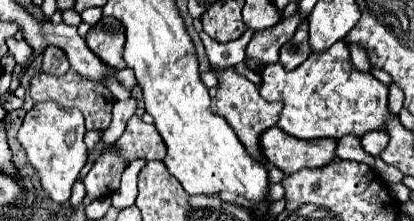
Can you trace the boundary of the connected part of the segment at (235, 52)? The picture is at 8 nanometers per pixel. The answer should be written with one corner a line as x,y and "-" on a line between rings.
246,31
240,39
230,41
226,45
214,41
206,33
202,33
200,37
202,37
202,43
206,47
206,53
208,53
208,59
210,59
212,67
218,69
218,71
224,71
224,69
230,69
236,63
244,61
244,49
246,49
246,45
248,45
252,35
254,35
254,31

